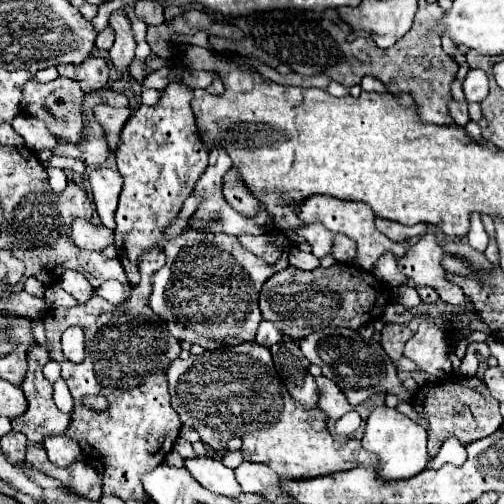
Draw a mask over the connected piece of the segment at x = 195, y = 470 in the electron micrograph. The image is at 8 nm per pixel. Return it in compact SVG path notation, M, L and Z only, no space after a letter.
M194 456L194 458L184 458L184 466L194 474L194 478L208 488L210 492L224 494L224 496L238 496L242 494L234 472L226 468L220 460L210 458L210 456Z

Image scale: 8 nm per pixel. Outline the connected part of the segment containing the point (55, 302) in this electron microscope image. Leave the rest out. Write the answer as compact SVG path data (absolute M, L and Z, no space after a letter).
M60 286L46 288L46 300L48 300L48 306L50 308L60 308L60 306L70 308L70 306L76 304L76 300L68 292L64 292Z

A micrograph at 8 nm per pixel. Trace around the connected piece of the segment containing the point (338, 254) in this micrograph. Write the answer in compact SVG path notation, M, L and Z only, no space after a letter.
M336 234L336 242L334 242L334 252L332 252L332 256L334 256L338 262L350 262L352 258L355 258L356 253L356 243L354 240L342 234Z

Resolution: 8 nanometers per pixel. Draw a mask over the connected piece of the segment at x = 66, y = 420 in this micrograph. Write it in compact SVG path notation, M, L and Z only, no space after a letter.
M34 344L28 350L28 372L24 376L24 382L22 382L22 390L26 394L26 398L28 398L28 410L20 418L12 420L12 430L26 434L26 438L30 442L34 442L34 444L40 444L46 436L64 434L68 424L70 424L70 416L62 414L56 408L54 400L52 400L52 384L42 376L42 368L44 368L46 362L48 362L48 350L44 346L40 346L40 344Z

